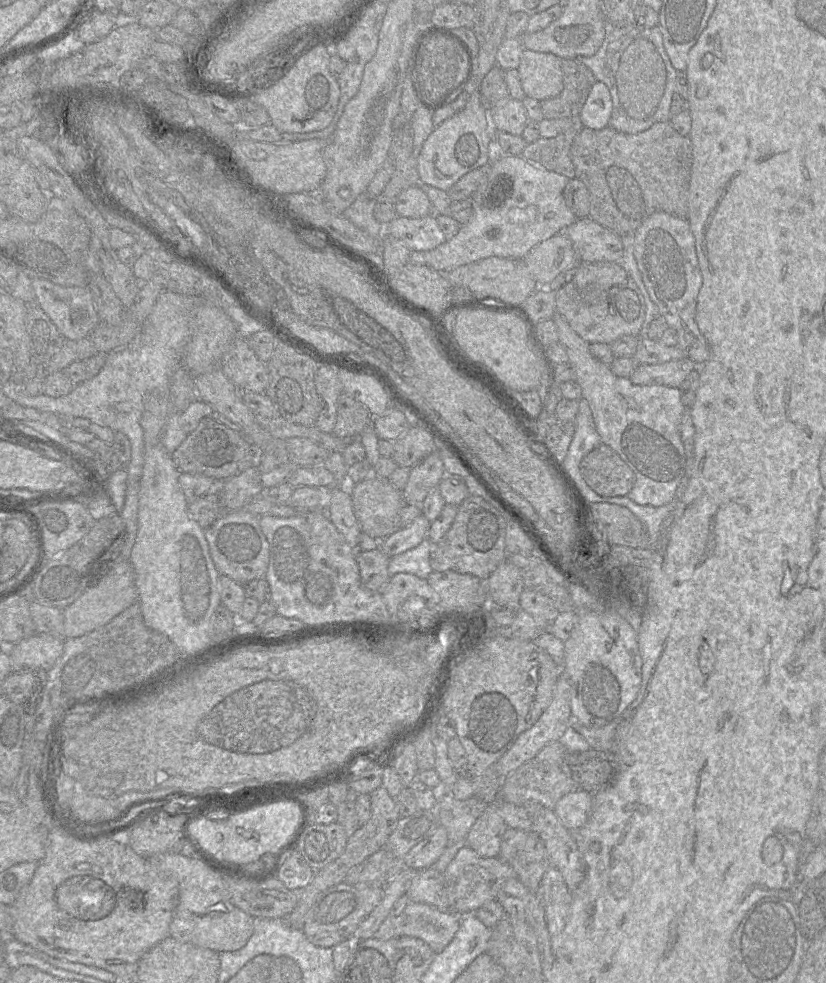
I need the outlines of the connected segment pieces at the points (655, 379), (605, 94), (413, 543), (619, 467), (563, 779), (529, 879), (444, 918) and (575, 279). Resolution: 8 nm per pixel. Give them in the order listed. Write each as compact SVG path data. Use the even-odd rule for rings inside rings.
M688 357L660 364L642 364L635 369L629 379L635 385L663 385L679 388L696 367L696 363Z
M596 81L578 115L582 127L595 130L609 126L612 99L608 87Z
M422 514L411 524L399 528L394 533L379 541L381 551L392 558L418 546L428 535L431 522Z
M602 442L581 460L579 468L587 485L600 496L626 496L636 480L627 463Z
M559 741L552 742L546 745L533 759L508 774L503 782L502 802L517 806L523 806L525 803L539 803L553 810L563 796L581 790L562 769L565 753L566 748Z
M535 832L528 833L524 845L509 863L517 879L534 893L538 893L542 876L551 866L545 843Z
M409 902L398 916L389 915L375 932L374 937L389 940L409 936L423 940L435 954L451 942L460 926L460 917L454 912L442 912L419 902Z
M615 262L576 264L569 282L555 292L556 312L586 342L610 345L622 336L639 336L645 319L644 298L634 280Z

